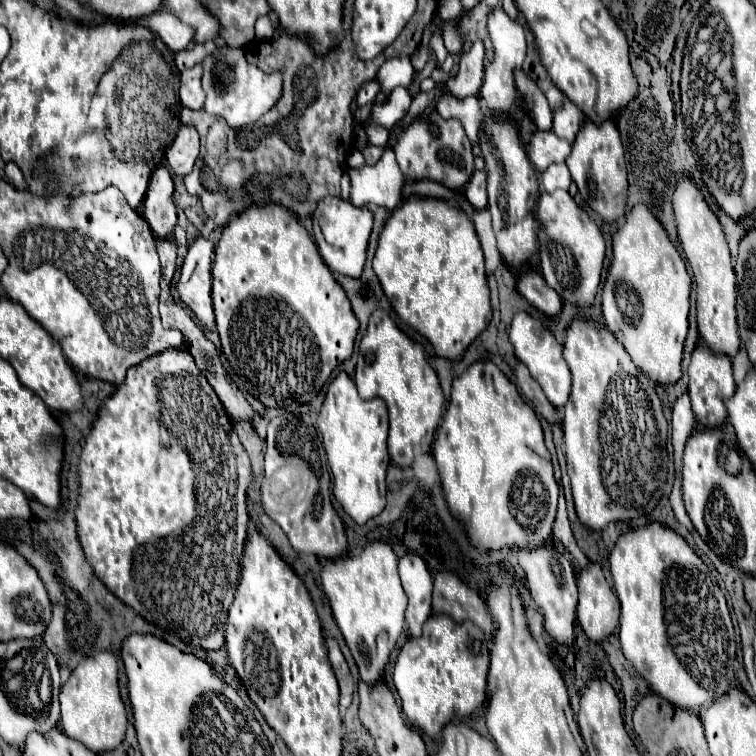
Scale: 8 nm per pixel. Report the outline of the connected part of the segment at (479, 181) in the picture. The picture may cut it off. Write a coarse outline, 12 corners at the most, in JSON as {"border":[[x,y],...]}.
{"border":[[475,171],[464,188],[466,200],[484,210],[488,205],[487,174]]}

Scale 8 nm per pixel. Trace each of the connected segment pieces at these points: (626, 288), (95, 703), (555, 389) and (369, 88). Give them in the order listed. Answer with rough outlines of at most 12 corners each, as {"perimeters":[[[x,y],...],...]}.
{"perimeters":[[[644,204],[614,234],[606,326],[648,378],[682,376],[690,276]],[[110,652],[86,658],[60,690],[60,726],[100,754],[124,740]],[[526,312],[510,342],[556,408],[568,402],[572,374],[562,344]],[[370,80],[358,90],[356,100],[366,106],[380,92],[378,82]]]}

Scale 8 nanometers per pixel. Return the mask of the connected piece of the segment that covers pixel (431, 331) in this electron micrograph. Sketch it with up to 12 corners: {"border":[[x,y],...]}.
{"border":[[404,200],[372,266],[396,314],[462,358],[492,318],[458,206]]}

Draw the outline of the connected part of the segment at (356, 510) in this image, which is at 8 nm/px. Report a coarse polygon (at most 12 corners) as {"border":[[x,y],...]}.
{"border":[[340,372],[318,430],[334,496],[358,522],[386,504],[388,408]]}

